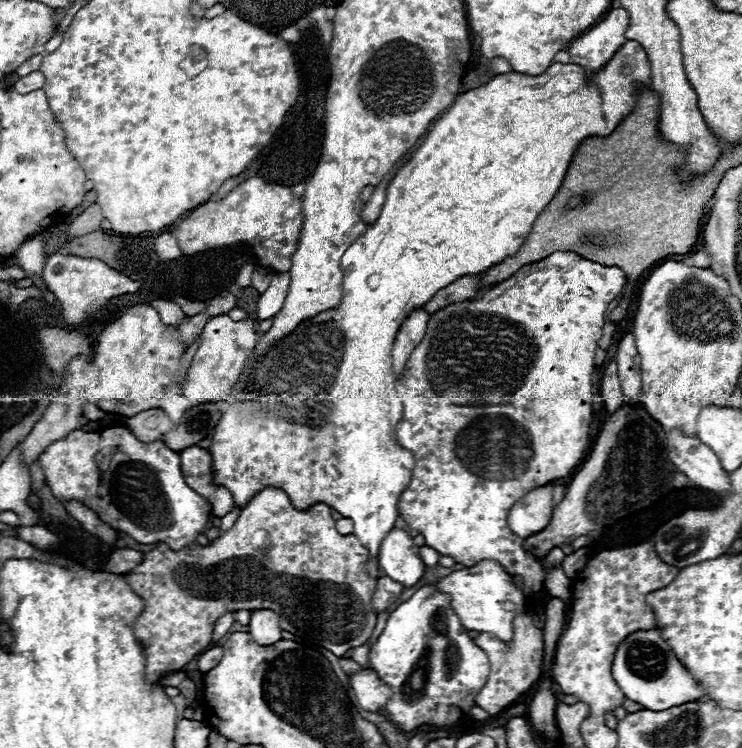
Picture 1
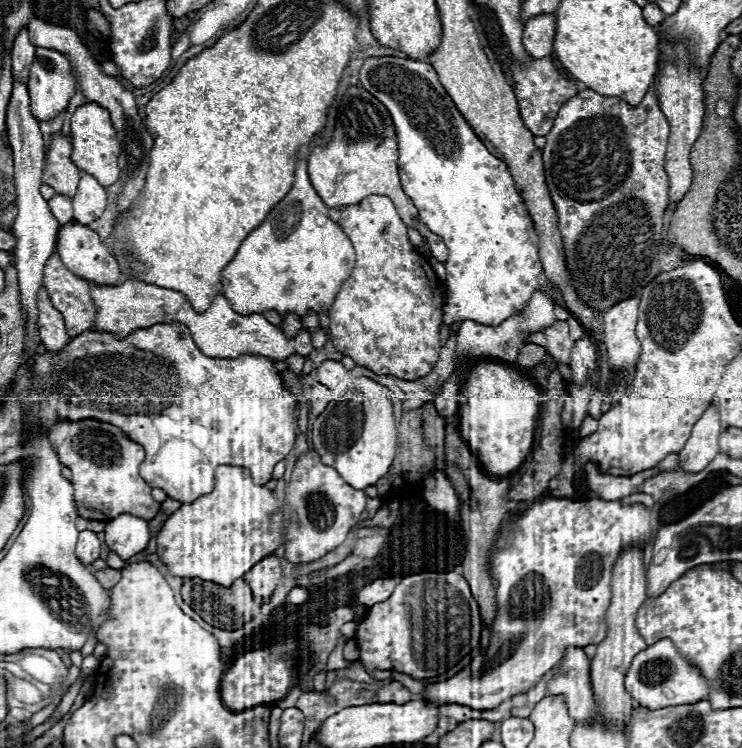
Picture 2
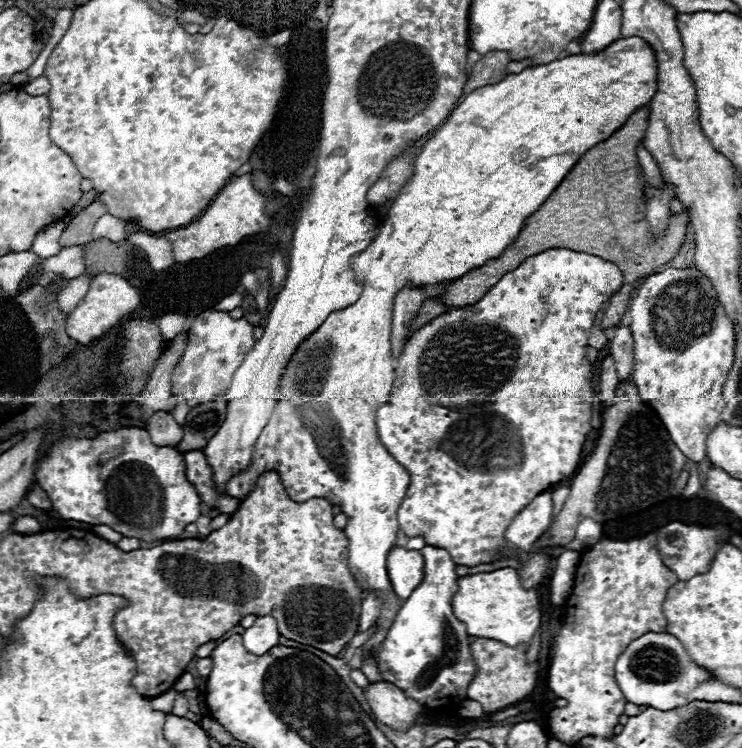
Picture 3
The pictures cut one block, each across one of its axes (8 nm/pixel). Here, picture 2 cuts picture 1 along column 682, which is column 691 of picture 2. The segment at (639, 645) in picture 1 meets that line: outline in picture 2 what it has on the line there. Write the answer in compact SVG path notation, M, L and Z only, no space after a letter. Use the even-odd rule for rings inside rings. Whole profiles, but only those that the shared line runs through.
M664 638L646 650L638 652L632 660L632 666L626 674L626 690L632 698L646 708L664 708L664 706L680 706L680 704L696 704L708 696L708 684L700 676L700 672L688 664L676 650L676 646Z

